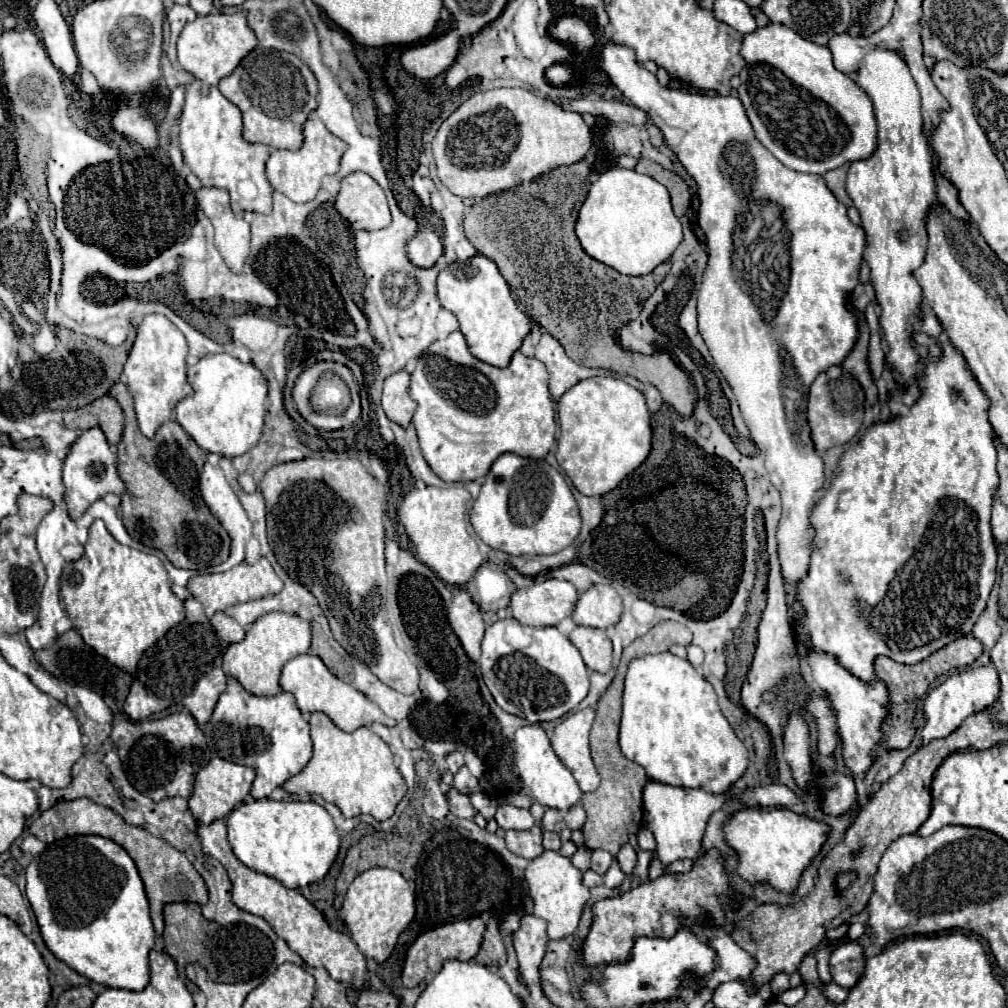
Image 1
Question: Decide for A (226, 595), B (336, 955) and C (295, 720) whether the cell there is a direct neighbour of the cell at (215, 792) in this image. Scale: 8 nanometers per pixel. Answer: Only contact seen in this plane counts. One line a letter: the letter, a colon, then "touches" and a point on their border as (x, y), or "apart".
A: apart
B: touches (210, 823)
C: touches (242, 765)

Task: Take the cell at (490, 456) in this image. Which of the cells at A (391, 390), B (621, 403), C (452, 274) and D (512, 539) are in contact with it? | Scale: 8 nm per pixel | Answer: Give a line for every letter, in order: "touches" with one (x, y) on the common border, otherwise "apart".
A: touches (411, 398)
B: touches (557, 424)
C: touches (481, 359)
D: touches (514, 453)

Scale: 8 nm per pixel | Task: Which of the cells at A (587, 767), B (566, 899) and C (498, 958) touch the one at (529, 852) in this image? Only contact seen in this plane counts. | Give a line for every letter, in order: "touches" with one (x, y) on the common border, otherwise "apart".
A: apart
B: touches (538, 856)
C: apart

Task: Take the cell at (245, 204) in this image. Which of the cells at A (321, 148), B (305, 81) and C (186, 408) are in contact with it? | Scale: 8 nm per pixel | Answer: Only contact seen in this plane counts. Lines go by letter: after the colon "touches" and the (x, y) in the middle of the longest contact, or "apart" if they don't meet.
A: touches (265, 169)
B: touches (241, 118)
C: apart

